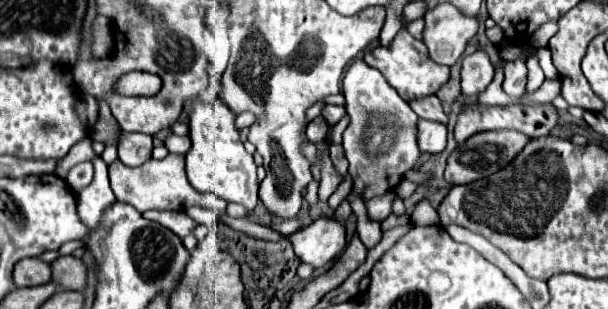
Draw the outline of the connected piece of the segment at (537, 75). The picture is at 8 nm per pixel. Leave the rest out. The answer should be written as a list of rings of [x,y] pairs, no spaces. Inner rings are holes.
[[[530,57],[530,61],[526,61],[528,65],[528,85],[526,85],[526,91],[528,93],[534,93],[542,83],[544,83],[544,73],[538,65],[538,57]]]

